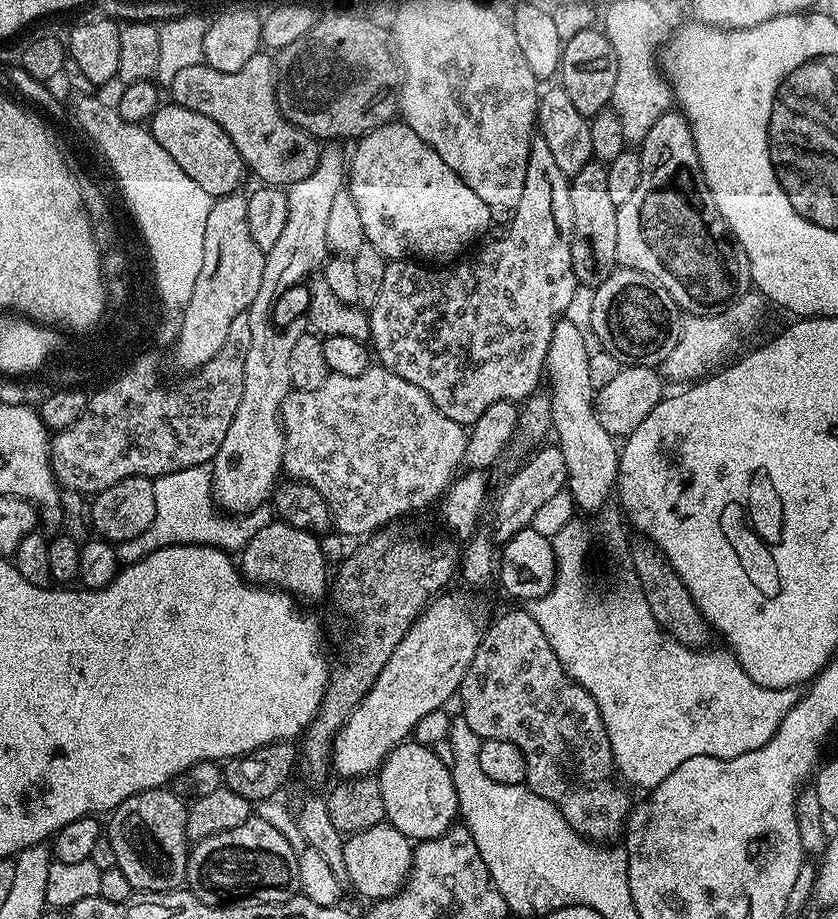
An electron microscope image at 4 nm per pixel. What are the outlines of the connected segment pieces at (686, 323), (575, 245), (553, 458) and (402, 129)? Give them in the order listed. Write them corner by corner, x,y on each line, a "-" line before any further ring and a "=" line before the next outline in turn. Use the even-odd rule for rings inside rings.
749,290
735,303
728,305
714,315
687,315
680,326
678,343
667,355
662,365
663,375
669,380
681,384
701,379
716,367
719,367
726,356
731,357
758,328
764,316
766,301
760,293
=
599,162
582,166
578,174
569,179
570,206
574,209
572,231
572,275
589,286
601,284
612,269
617,267
618,250
618,205
610,199
606,178
608,169
=
558,446
552,448
537,447
532,456
508,481
496,500
496,509
492,512
492,528
490,535
497,545
502,546
518,530
532,527
534,513
541,508
553,494
565,491
568,482
566,458
562,458
562,450
=
393,122
378,126
365,136
359,137
355,141
354,147
356,149
353,150
352,156
350,152
350,163
346,168
346,191
352,195
358,206
362,217
362,226
366,228
367,243
373,244
378,251
385,254
399,254
404,258
415,257
420,262
452,262
463,253
460,252
463,248
471,249
477,243
475,240
479,236
483,237
487,233
488,227
494,223
493,209
489,208
486,202
482,202
482,198
478,198
478,194
474,194
474,190
470,190
470,186
466,186
466,182
462,182
462,178
458,174
454,174
454,170
450,170
450,166
446,166
446,162
442,162
442,158
438,158
438,154
429,144
422,142
422,138
418,138
418,134
414,134
414,130
409,124

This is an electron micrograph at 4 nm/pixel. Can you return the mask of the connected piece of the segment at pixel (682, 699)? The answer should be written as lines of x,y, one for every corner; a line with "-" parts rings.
605,503
595,513
594,519
593,534
604,543
609,558
616,560
612,568
616,571
617,584
604,593
588,589
584,581
584,555
588,552
592,532
586,525
573,522
551,537
557,571
551,592
529,603
526,611
538,626
542,626
542,634
546,634
550,650
554,650
558,662
562,662
568,677
582,685
590,698
598,702
619,779
633,789
651,790
662,782
662,778
670,778
670,774
690,758
709,756
729,760
738,758
740,754
750,754
750,750
758,750
758,746
766,746
766,742
774,738
782,720
800,701
801,693
796,688
762,686
742,670
731,651
697,650
669,636
654,614
650,614
650,606
636,580
630,535
624,530
626,520
619,503

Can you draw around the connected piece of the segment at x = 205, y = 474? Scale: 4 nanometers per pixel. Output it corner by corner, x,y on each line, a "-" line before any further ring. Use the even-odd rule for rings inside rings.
207,467
187,468
174,474
157,476
154,486
154,522
137,540
123,541
116,548
116,556
121,565
133,564
150,555
154,550
171,544
201,544
220,548
229,554
239,554
245,546
262,530
271,524
274,513
271,507
261,506
243,514
225,514
217,508
212,498
212,473

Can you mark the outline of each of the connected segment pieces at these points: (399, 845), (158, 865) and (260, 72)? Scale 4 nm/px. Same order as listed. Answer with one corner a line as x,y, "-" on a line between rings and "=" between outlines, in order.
387,822
378,826
370,826
370,830
351,833
344,842
344,861
346,862
347,883
352,884
352,888
360,896
365,896
365,901
375,902
390,898
400,891
405,880
408,879
408,871
412,869
412,849
413,841
409,840
393,826
=
167,787
151,788
126,798
111,813
112,821
106,824
106,837
113,844
116,867
126,874
130,886
136,892
175,892
185,887
188,878
188,854
190,841
186,834
186,818
189,805
183,804
=
267,51
257,52
254,58
250,58
250,62
246,62
246,66
242,66
242,70
233,72
214,70
206,63
180,69
178,74
174,74
170,93
171,99
186,106
186,110
194,110
198,114
206,114
206,118
214,118
214,122
218,122
218,126
226,130
230,142
234,142
238,154
244,159
245,169
251,175
253,172
260,179
257,181
265,185
287,186
298,182
306,178
306,174
310,174
310,170
314,170
314,166
320,161
322,148
317,137
294,126
280,113
276,101
276,66
273,57

